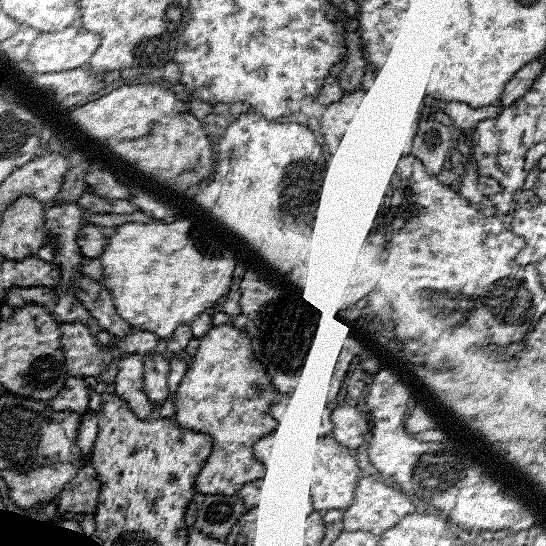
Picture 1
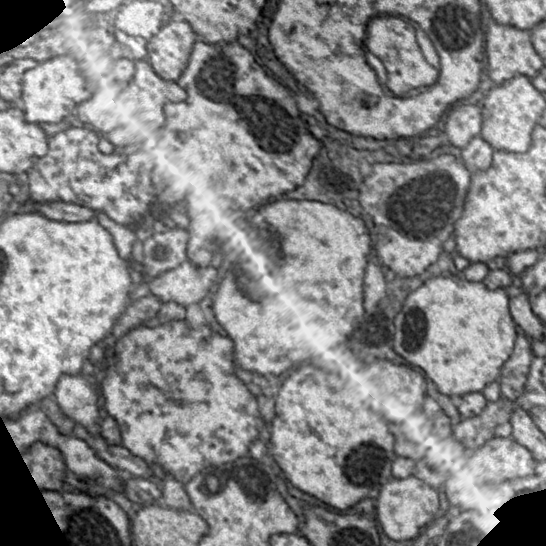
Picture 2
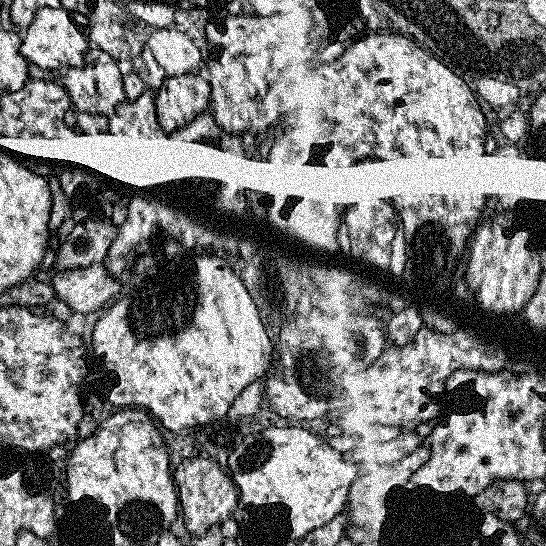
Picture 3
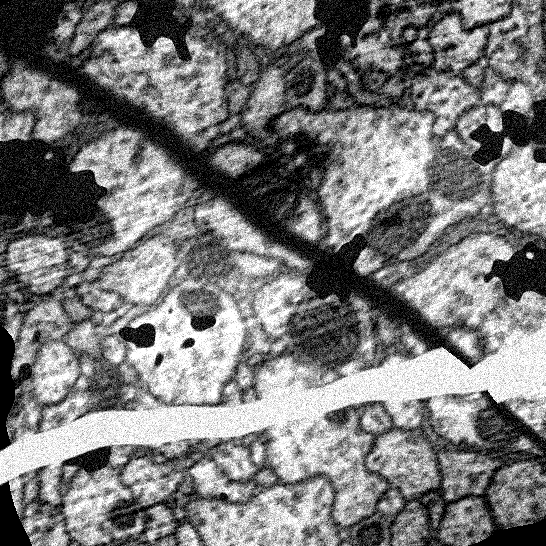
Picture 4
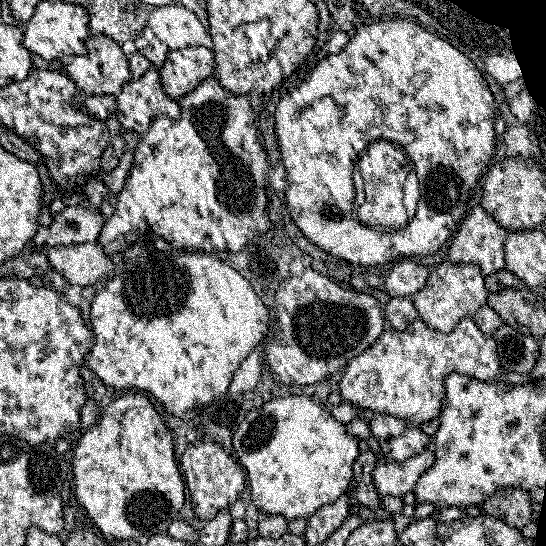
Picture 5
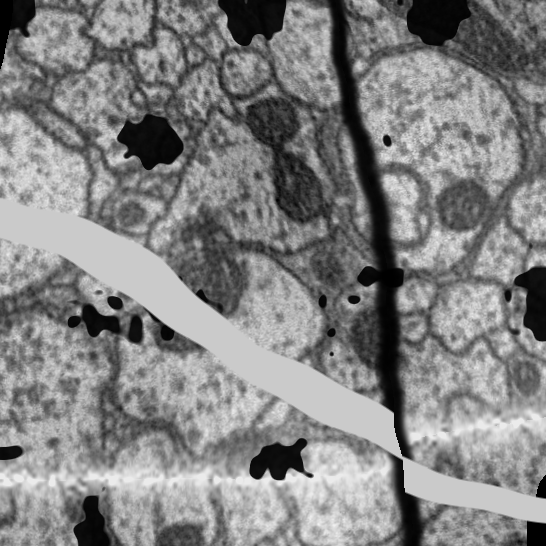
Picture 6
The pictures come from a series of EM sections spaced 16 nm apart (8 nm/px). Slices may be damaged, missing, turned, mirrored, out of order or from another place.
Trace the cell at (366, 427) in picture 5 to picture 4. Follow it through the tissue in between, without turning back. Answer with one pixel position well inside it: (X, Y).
(232, 397)

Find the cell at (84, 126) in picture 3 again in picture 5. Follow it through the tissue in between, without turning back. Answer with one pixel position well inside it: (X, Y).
(102, 106)

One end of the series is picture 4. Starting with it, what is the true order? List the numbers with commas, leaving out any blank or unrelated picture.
4, 6, 1, 2, 3, 5

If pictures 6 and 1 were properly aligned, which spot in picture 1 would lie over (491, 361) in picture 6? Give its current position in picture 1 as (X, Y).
(239, 480)

